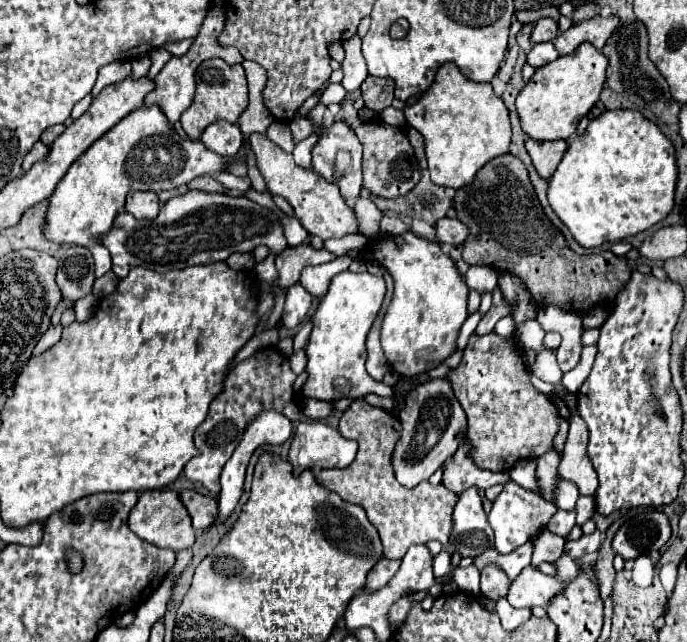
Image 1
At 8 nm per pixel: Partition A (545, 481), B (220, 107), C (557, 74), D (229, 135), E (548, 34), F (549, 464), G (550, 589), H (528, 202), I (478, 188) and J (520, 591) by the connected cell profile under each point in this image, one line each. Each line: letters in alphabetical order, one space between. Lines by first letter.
A F
B
C
D
E
G J
H I

